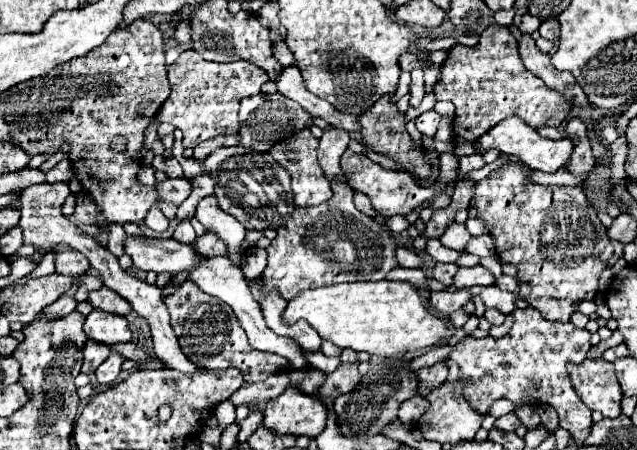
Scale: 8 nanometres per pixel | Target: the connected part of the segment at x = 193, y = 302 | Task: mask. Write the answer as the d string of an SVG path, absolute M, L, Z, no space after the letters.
M189 280L181 284L173 294L165 296L165 306L171 314L171 324L179 338L183 354L189 356L189 360L199 368L227 370L233 366L241 370L245 382L263 382L269 376L287 372L291 368L287 358L251 348L245 330L241 328L237 316L233 316L233 310L227 304L221 304L221 300L201 292Z

